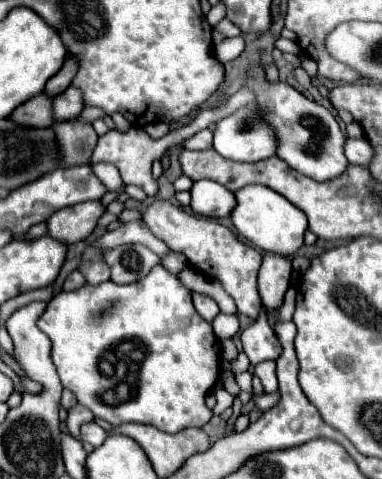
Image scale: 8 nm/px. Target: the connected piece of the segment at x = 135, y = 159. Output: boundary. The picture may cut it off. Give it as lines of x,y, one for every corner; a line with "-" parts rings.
222,108
222,110
200,110
200,114
198,114
190,124
186,124
184,128
178,128
178,130
168,132
168,134
166,134
164,138
160,138
160,140
150,138
142,128
130,128
128,132
110,130
110,132
106,132
104,136
98,138
98,144
96,144
94,152
92,152
90,164
110,162
110,164
114,164
114,166
120,170
124,184
136,184
136,186
140,186
148,196
154,196
154,194
158,192
158,184
156,184
156,180
154,180
154,176
152,176
152,162
154,162
154,158
162,158
162,154
166,152
166,148
176,146
178,142
182,142
182,140
194,136
196,132
200,132
202,128
206,128
208,124
216,122
216,120
220,120
220,118
224,118
224,116
228,116
228,112
226,112
224,108

